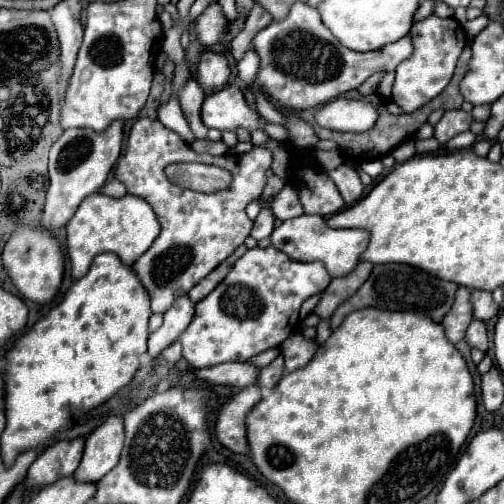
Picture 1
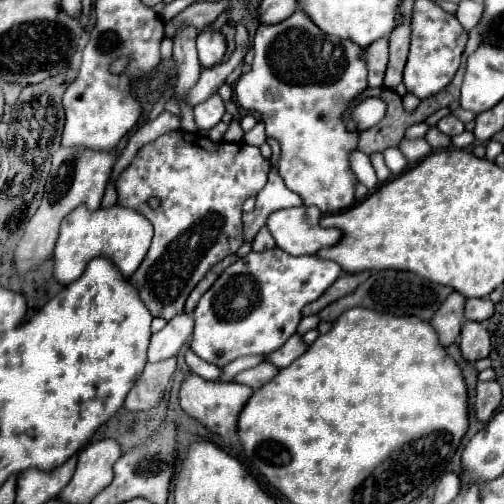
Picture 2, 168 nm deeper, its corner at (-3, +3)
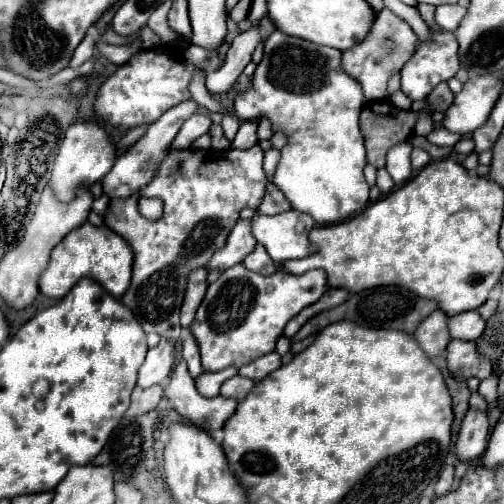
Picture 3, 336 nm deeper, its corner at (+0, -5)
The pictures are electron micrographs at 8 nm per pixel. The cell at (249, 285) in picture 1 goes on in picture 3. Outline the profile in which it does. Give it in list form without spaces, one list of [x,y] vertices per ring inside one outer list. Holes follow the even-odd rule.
[[[243,264],[223,270],[221,276],[207,288],[197,316],[189,326],[199,342],[203,370],[219,372],[227,366],[239,368],[263,354],[273,352],[285,324],[303,308],[319,300],[325,290],[327,274],[323,270],[309,270],[299,276],[281,270],[271,276],[261,276],[247,270]]]

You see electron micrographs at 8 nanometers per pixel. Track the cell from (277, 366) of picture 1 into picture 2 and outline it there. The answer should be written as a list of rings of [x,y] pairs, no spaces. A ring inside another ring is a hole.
[[[264,362],[264,364],[258,364],[258,366],[250,368],[250,370],[240,372],[234,380],[236,380],[238,384],[250,386],[252,390],[258,390],[258,388],[262,388],[262,384],[270,382],[276,374],[278,374],[278,368],[276,368],[274,364],[270,364],[270,362]]]

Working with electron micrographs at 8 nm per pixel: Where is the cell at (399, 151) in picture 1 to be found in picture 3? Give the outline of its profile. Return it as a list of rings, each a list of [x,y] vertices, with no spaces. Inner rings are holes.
[[[413,148],[413,152],[411,152],[411,164],[413,164],[415,170],[421,170],[421,168],[427,166],[429,162],[431,162],[431,158],[429,158],[429,154],[427,154],[425,150]]]

